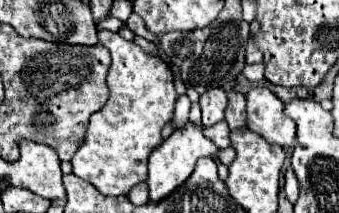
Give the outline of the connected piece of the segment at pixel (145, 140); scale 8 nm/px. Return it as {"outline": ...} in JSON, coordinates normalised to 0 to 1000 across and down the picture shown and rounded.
{"outline":[[[289,146],[289,202],[330,258],[313,362],[324,455],[313,493],[265,549],[248,681],[212,737],[218,822],[271,859],[307,915],[372,915],[395,869],[437,840],[437,728],[478,671],[478,596],[513,540],[519,418],[496,305],[431,249],[389,192],[330,146]]]}

